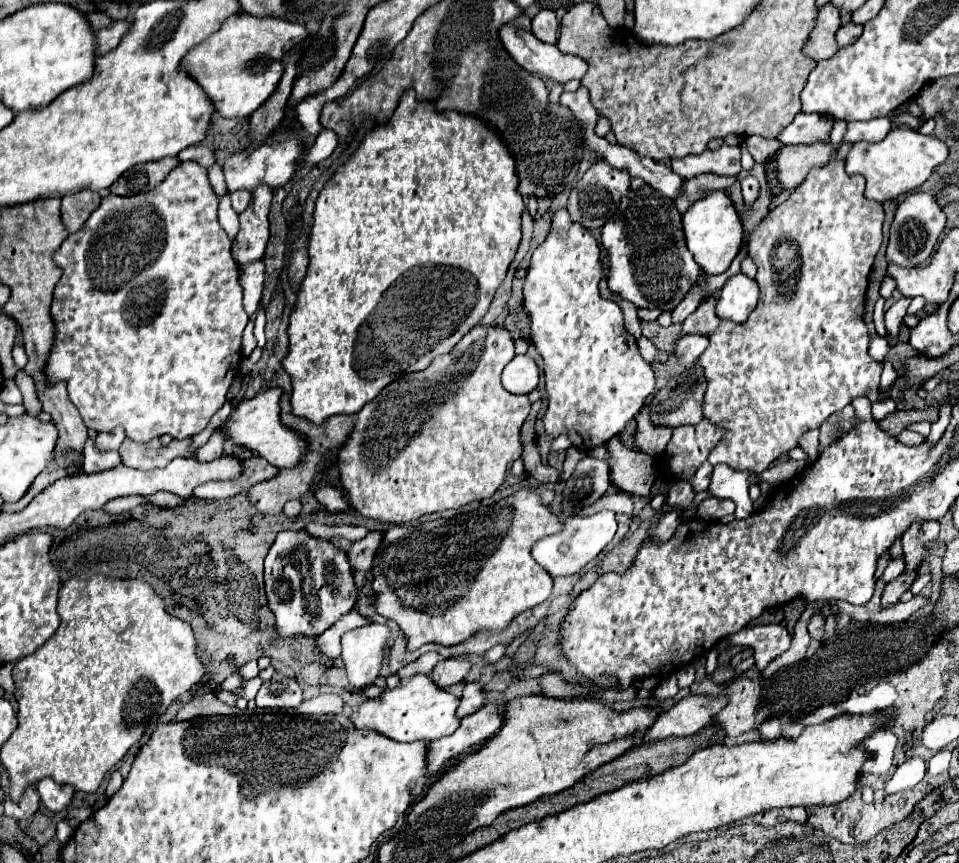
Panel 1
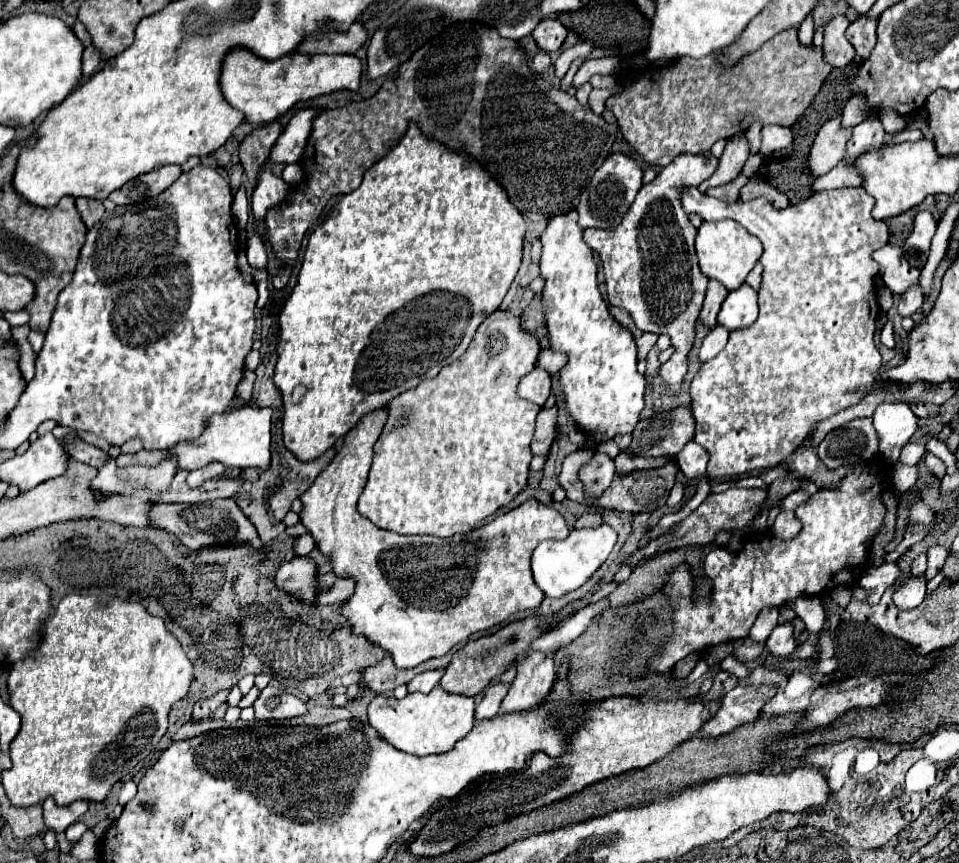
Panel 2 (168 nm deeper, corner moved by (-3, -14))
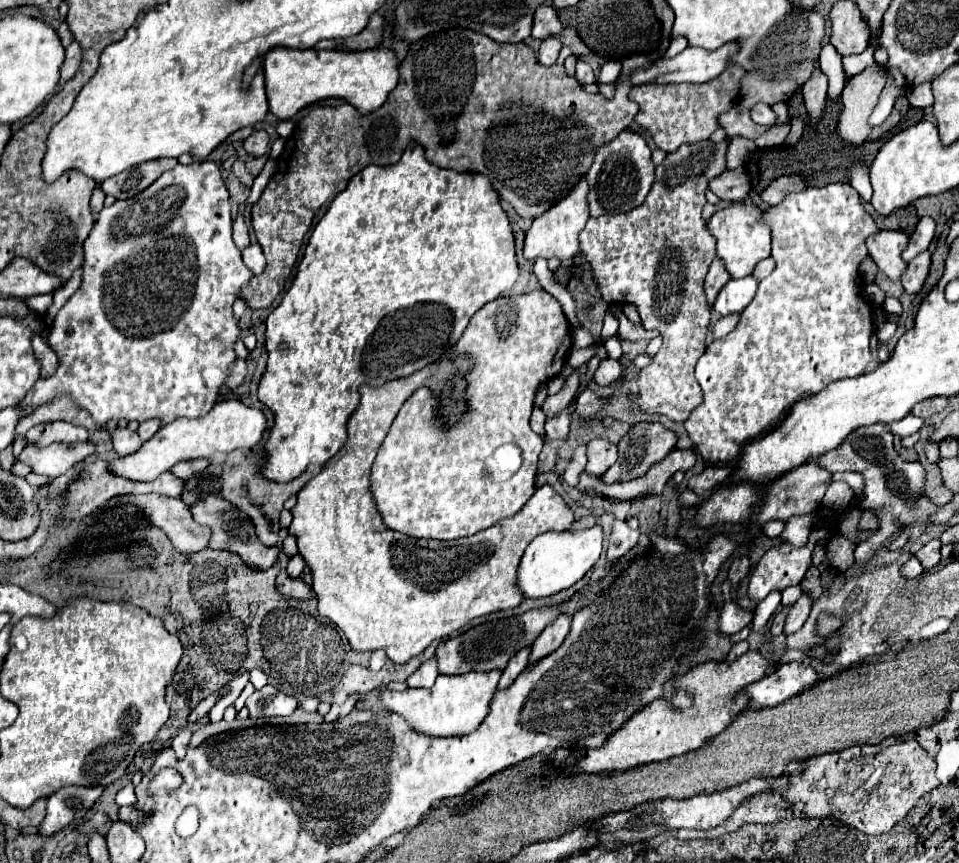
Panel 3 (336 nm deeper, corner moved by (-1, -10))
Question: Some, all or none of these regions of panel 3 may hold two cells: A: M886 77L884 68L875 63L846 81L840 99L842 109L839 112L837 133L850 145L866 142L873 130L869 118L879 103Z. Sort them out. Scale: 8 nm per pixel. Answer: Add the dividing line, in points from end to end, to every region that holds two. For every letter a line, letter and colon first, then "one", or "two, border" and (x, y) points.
A: one

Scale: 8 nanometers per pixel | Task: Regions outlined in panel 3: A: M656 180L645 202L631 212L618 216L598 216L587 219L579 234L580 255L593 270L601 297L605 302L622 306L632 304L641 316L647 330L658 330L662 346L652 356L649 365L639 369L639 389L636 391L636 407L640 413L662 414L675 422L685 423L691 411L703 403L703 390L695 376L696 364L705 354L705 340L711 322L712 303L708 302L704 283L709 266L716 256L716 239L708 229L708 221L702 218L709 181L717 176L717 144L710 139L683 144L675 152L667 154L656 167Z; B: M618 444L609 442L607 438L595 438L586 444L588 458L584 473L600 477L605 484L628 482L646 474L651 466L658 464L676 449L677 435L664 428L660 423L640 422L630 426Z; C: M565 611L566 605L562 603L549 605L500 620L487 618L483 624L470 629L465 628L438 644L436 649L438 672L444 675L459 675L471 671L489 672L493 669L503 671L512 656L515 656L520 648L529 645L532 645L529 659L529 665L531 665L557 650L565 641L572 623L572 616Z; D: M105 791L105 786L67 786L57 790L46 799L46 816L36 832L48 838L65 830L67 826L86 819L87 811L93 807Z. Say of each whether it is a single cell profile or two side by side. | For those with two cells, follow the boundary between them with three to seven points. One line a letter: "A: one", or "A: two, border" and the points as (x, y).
A: one
B: two, border (618, 444), (617, 458), (600, 477)
C: two, border (564, 612), (559, 613), (538, 634), (532, 644)
D: one

